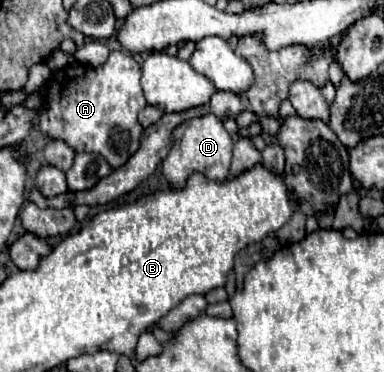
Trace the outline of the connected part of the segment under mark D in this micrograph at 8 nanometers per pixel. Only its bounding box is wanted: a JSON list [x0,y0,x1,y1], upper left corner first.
[162,114,234,190]

